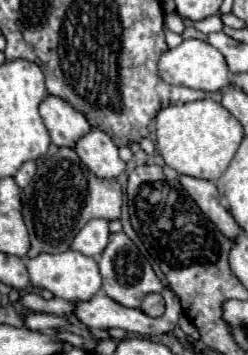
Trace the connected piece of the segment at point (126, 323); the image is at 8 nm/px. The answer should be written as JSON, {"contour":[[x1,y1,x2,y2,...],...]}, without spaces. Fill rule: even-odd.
{"contour":[[166,288,162,292,162,296,166,300,166,312,160,318,149,317,140,309,124,308,122,304,116,304,114,300,108,300,108,296,104,296,102,292,98,292,90,302,76,304,76,316,90,328,102,328,102,330,122,328,122,330,128,330,128,332,138,332,142,336,160,336,160,334,166,334,166,332,174,330,176,324,178,324,178,318,183,314,180,300,176,298,176,294,170,288]]}

